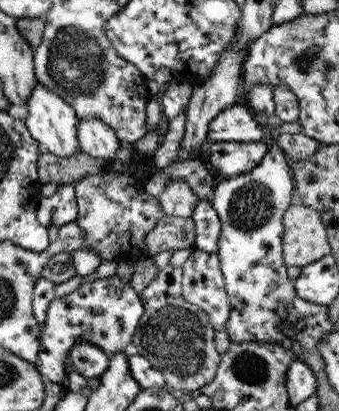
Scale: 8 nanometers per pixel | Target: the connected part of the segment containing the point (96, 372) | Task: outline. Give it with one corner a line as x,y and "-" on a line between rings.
80,341
70,349
69,359
76,371
86,378
100,378
108,369
109,355
96,343

